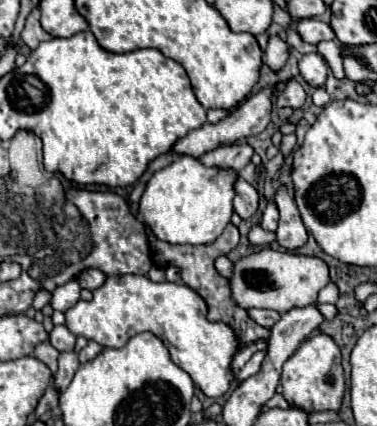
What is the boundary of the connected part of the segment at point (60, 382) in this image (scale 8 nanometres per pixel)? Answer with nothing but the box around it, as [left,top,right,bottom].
[53,351,79,393]

